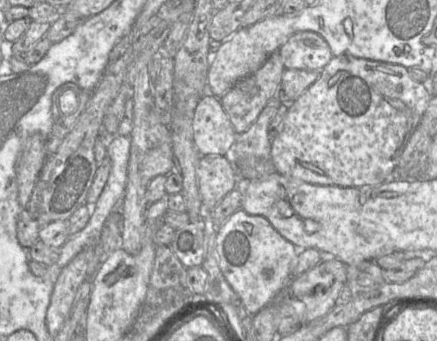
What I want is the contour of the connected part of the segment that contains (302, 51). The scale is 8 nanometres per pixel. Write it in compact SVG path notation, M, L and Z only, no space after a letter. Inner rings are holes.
M311 31L295 33L278 53L285 69L304 71L321 71L333 57L327 42Z

